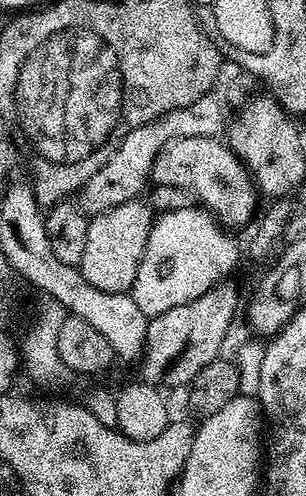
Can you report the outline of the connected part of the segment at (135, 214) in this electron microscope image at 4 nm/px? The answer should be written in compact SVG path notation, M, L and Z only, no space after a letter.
M137 198L122 202L122 206L114 206L114 210L106 210L89 219L86 250L78 267L82 278L86 278L90 286L98 286L98 290L107 292L131 293L154 223L151 203L144 201L143 204L142 201Z

